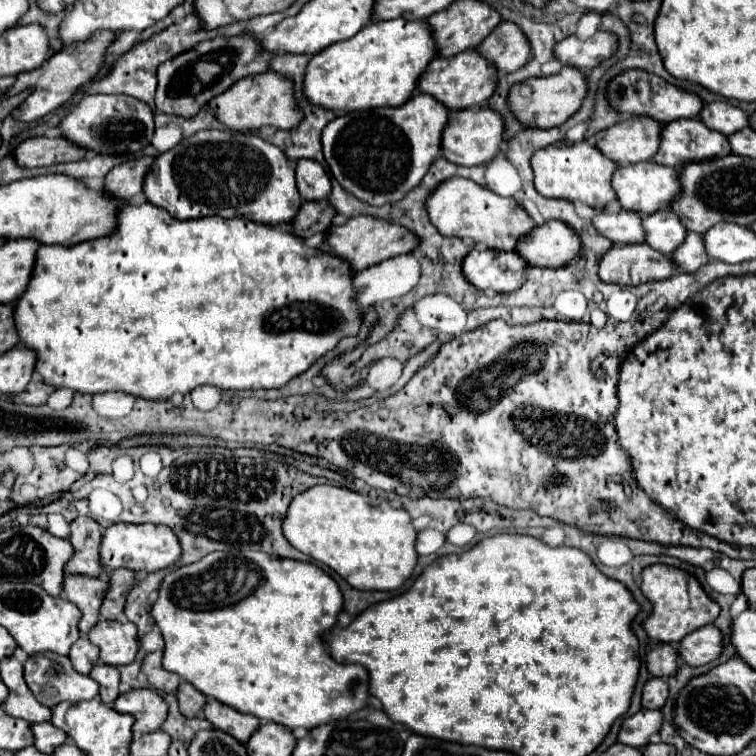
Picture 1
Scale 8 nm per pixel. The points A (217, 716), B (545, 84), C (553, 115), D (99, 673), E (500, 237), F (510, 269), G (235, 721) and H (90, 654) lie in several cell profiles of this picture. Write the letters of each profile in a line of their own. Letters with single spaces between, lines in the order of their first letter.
A G
B C
D
E
F
H

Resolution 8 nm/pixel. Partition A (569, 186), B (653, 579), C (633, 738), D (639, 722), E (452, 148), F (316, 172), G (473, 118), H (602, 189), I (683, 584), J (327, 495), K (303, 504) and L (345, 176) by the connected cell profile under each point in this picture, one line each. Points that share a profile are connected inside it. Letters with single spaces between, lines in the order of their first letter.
A H
B I
C D
E G
F
J K
L

